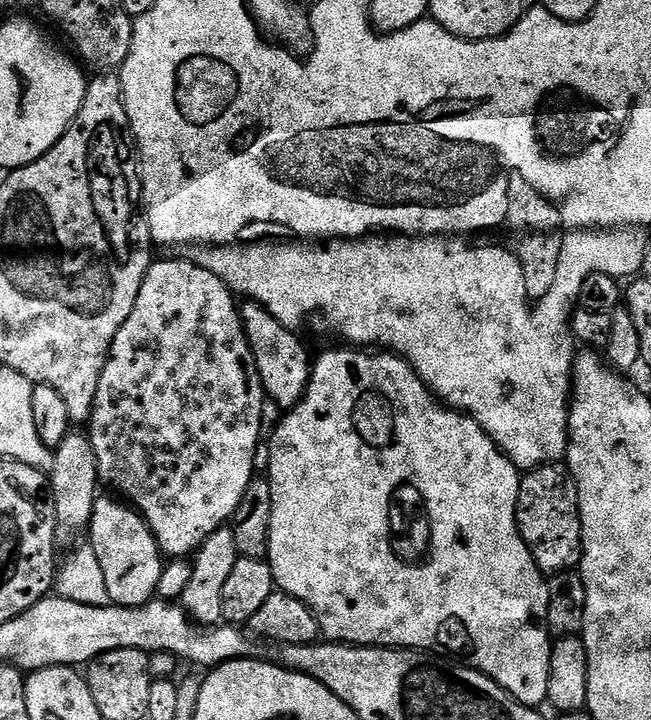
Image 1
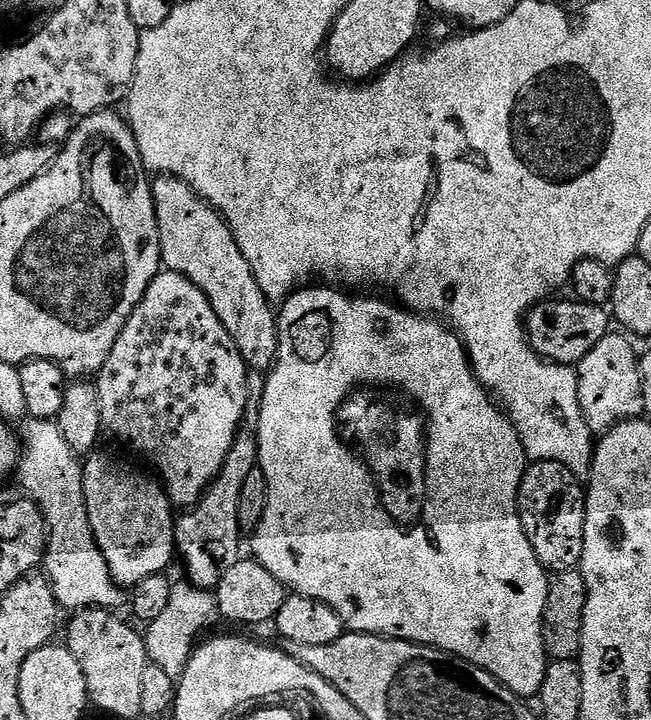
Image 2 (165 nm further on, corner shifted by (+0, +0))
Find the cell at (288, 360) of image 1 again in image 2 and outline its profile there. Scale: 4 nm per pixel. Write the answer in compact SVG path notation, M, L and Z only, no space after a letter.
M157 175L151 186L163 267L182 274L206 294L210 306L214 306L214 314L218 314L218 322L234 338L234 346L238 346L238 354L242 354L249 370L261 374L271 372L278 354L278 312L273 301L262 294L262 286L258 286L250 262L238 250L238 242L227 222L177 176Z

